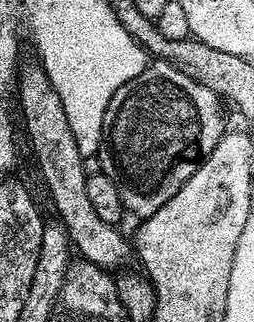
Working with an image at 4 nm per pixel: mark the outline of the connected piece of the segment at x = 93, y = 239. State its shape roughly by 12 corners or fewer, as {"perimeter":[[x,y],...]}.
{"perimeter":[[44,70],[16,80],[20,122],[71,247],[101,270],[132,246],[88,197],[84,156]]}

